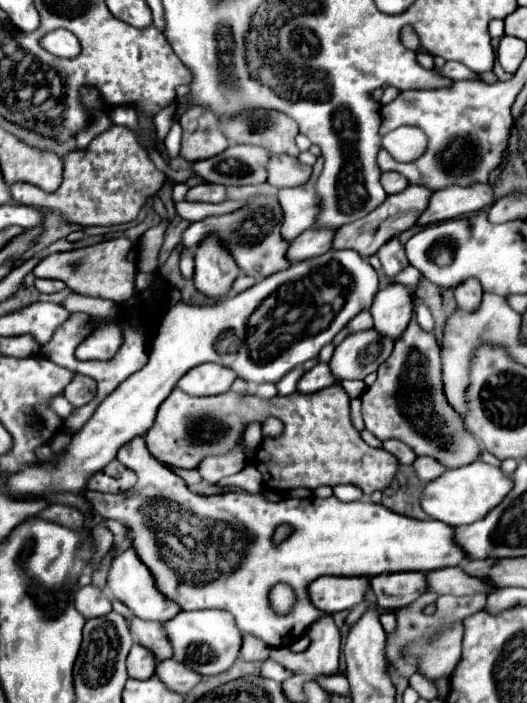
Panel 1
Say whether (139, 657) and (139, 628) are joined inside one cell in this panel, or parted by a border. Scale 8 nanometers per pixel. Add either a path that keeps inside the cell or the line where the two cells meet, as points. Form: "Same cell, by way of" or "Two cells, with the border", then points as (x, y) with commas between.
Two cells, with the border (134, 642), (142, 645), (145, 649), (150, 649), (151, 653), (155, 654), (158, 662)

